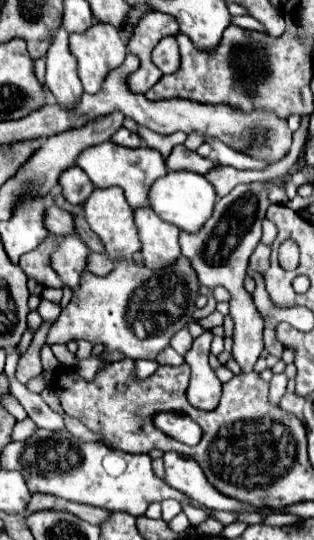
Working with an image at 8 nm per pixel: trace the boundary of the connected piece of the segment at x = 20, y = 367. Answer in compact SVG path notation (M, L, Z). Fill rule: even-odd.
M43 322L43 326L35 332L31 346L29 346L27 352L19 358L19 364L17 364L17 380L23 382L23 384L27 384L31 378L35 378L35 376L39 376L39 374L43 372L41 360L39 360L39 350L41 350L41 346L45 344L47 328L49 328L49 326L51 326L51 324Z

